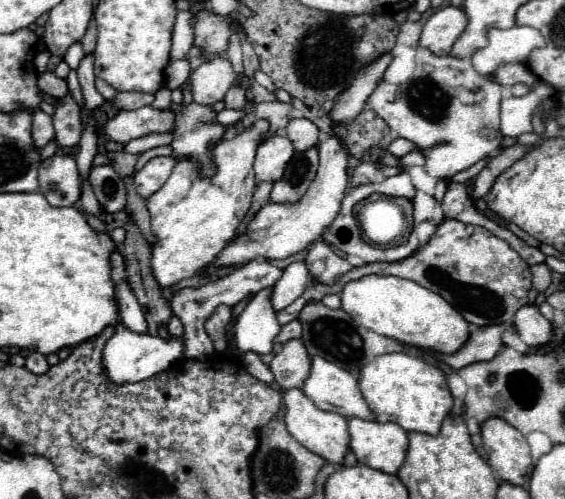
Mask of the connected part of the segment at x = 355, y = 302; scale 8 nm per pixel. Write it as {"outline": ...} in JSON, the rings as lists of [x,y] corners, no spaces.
{"outline":[[[364,275],[350,281],[342,287],[340,301],[342,309],[358,325],[412,347],[454,353],[466,343],[466,335],[470,335],[466,319],[462,319],[462,315],[458,315],[458,311],[454,311],[454,307],[450,307],[438,293],[394,275]]]}

